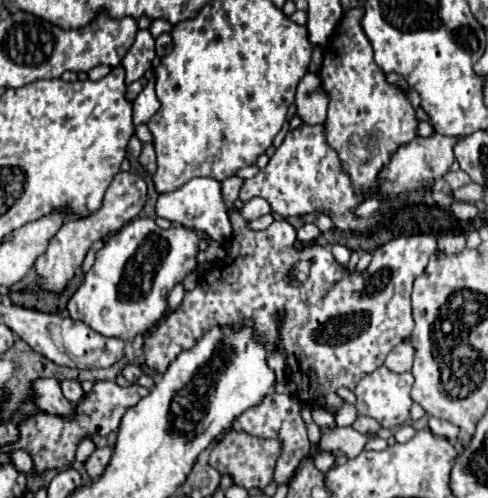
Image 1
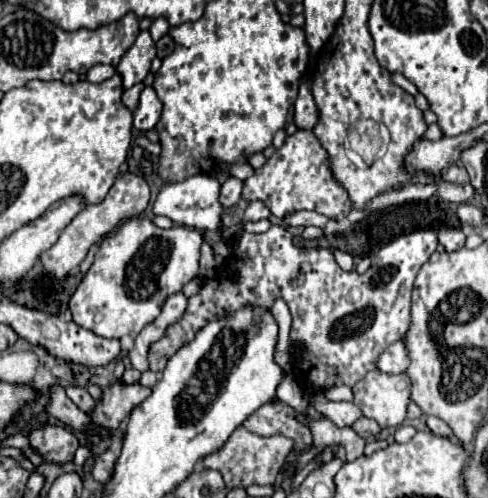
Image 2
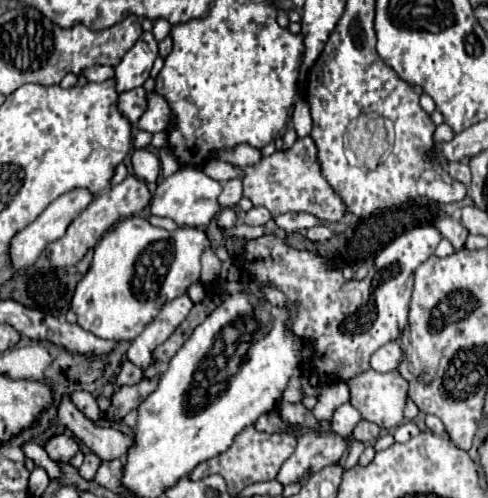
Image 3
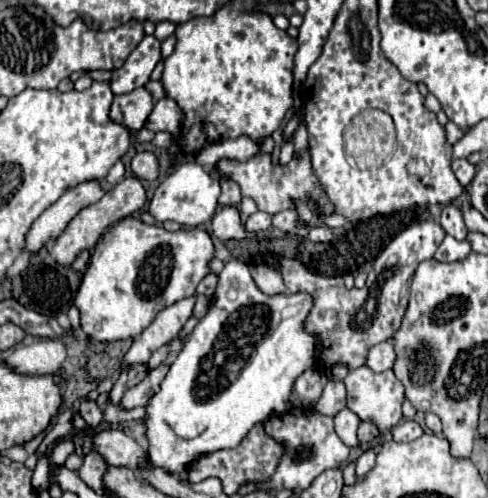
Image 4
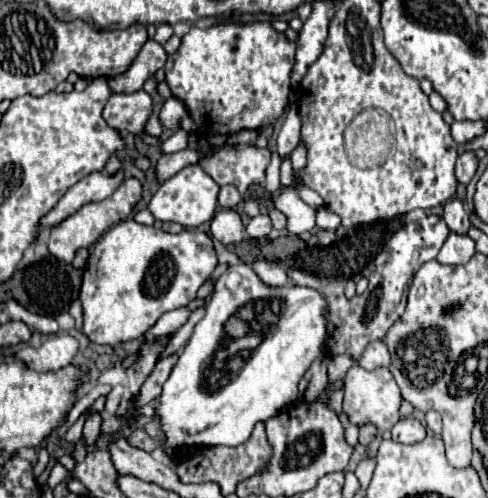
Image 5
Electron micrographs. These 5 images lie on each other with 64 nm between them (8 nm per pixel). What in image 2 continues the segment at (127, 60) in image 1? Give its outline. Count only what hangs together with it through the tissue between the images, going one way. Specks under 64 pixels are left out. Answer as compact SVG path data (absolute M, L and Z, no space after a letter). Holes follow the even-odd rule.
M140 32L132 48L124 54L118 64L118 72L122 76L124 88L132 88L134 84L142 82L150 72L150 62L156 58L156 46L150 38L150 32Z

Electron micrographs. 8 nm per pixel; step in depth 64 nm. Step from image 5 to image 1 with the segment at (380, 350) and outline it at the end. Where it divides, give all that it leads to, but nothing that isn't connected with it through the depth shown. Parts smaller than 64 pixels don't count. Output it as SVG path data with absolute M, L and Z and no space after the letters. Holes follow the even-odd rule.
M406 340L386 356L384 366L388 366L392 372L408 372L412 368L412 362L414 362L414 348Z

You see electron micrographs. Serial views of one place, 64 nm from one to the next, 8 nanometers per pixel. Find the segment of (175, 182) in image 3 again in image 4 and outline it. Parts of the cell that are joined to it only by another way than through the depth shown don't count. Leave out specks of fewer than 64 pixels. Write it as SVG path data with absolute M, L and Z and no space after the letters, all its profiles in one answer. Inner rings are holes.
M182 162L174 174L166 176L150 200L150 214L158 220L174 220L180 226L202 226L212 220L218 208L220 182L214 180L198 162Z

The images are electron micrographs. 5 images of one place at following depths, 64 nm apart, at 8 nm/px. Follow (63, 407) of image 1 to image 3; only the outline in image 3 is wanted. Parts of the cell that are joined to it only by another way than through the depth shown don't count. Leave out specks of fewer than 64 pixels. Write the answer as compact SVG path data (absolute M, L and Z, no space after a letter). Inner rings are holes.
M62 396L58 404L58 420L76 436L80 438L94 454L102 460L110 458L124 458L128 448L132 446L132 438L124 436L116 428L100 428L92 420L88 420L68 396Z

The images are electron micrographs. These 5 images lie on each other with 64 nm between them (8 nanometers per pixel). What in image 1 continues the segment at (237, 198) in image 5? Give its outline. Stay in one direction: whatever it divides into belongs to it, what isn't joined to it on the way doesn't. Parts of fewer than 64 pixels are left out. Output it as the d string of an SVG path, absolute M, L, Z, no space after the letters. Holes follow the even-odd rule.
M230 176L230 178L226 178L224 182L222 182L222 196L224 196L224 202L230 206L236 198L238 198L238 192L240 192L240 188L242 188L242 178L238 178L238 176Z

